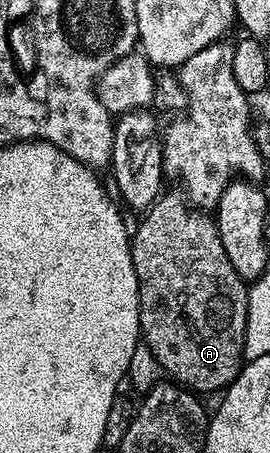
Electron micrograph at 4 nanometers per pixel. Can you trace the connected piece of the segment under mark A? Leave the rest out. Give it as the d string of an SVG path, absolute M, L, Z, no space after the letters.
M165 191L160 195L139 217L140 225L130 236L132 261L140 283L142 344L152 351L153 358L172 375L169 377L175 383L197 394L219 393L238 379L246 364L244 335L249 285L230 264L215 219L189 206L185 197L176 192Z

